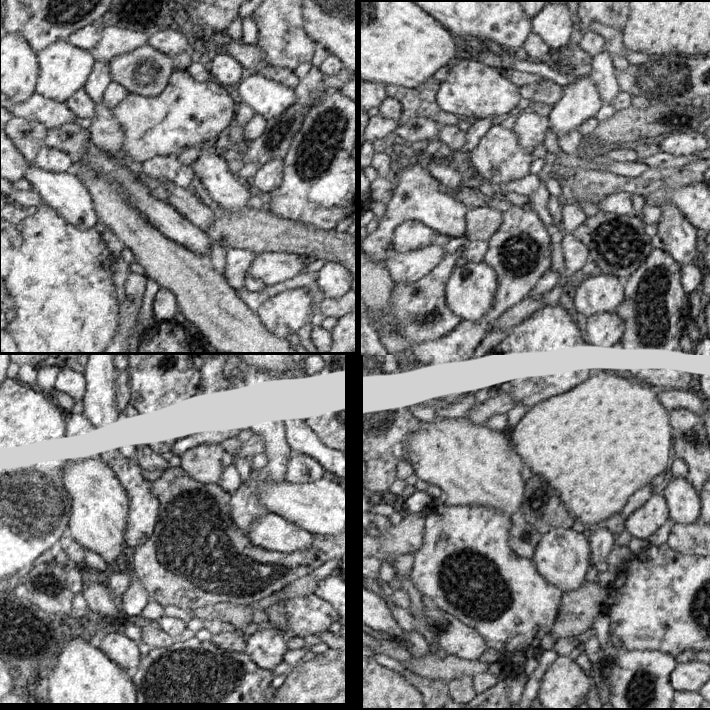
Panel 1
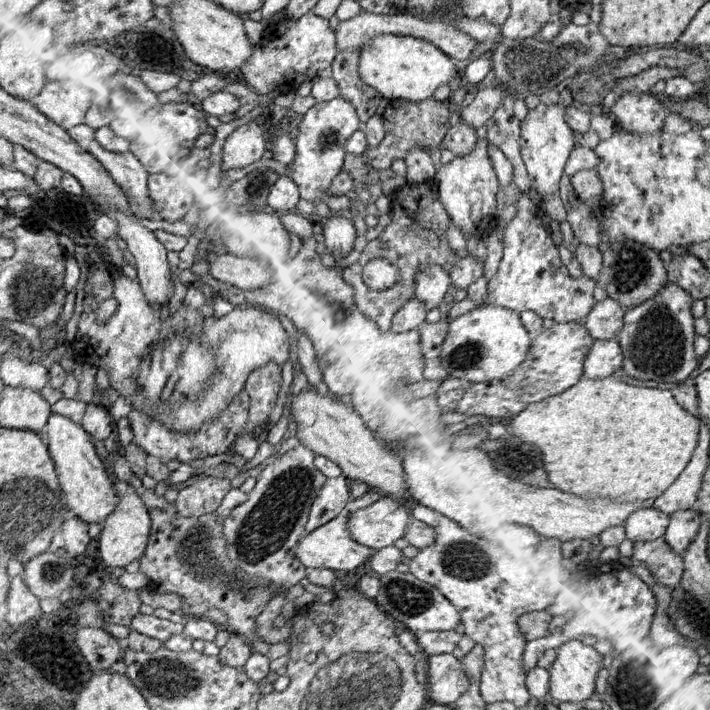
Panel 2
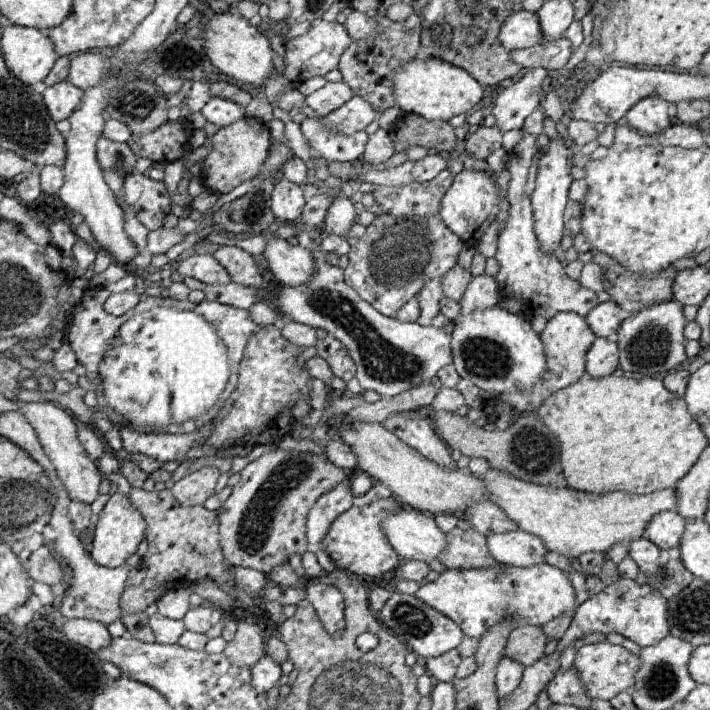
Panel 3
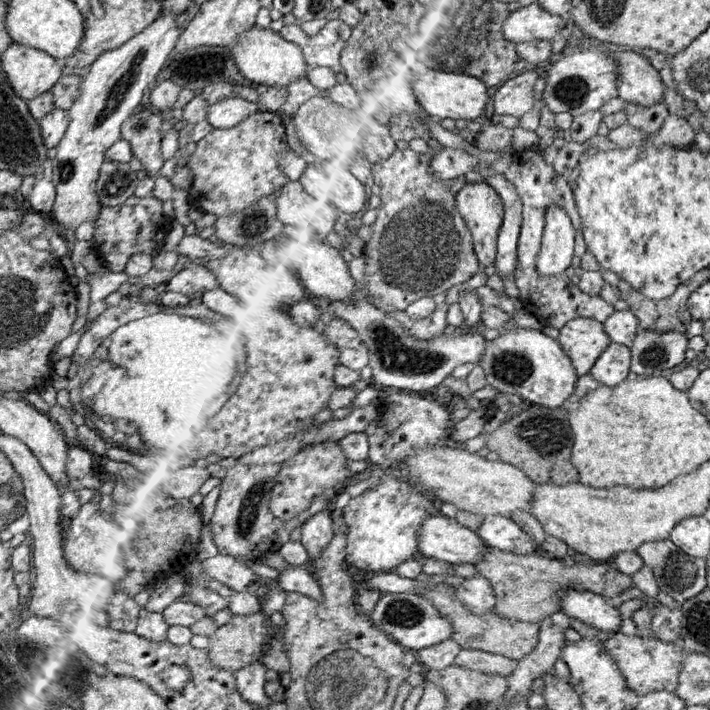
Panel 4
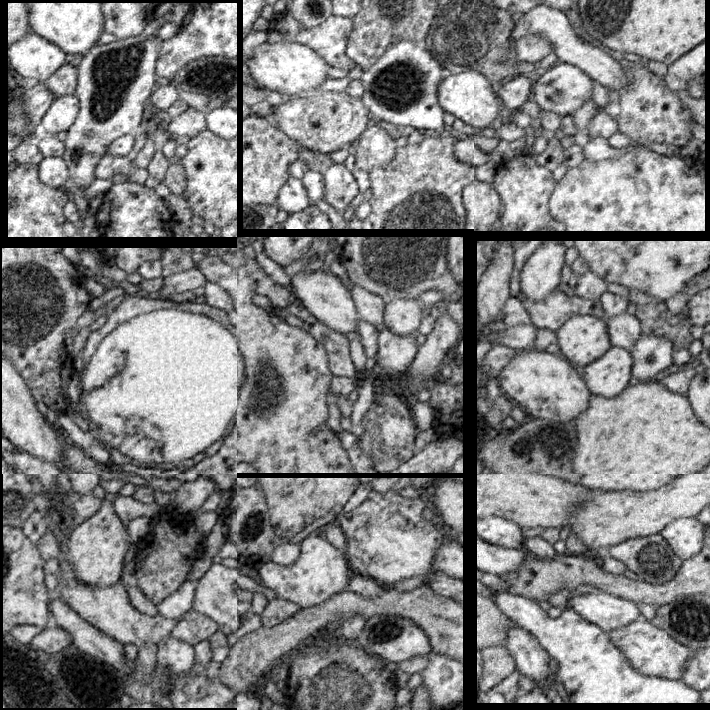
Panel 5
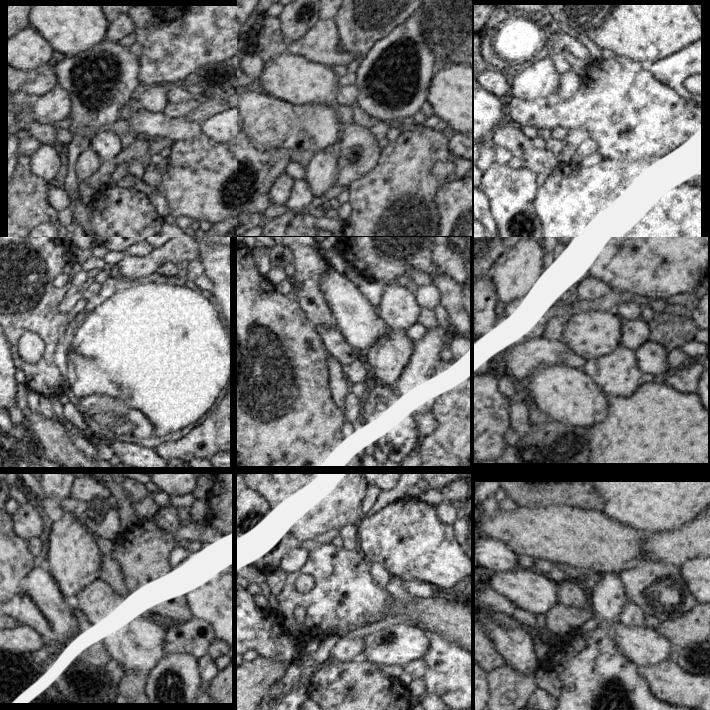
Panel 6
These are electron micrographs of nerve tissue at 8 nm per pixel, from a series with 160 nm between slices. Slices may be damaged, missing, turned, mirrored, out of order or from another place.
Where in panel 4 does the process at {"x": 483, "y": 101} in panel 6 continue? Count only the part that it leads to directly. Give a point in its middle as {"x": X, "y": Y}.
{"x": 443, "y": 95}

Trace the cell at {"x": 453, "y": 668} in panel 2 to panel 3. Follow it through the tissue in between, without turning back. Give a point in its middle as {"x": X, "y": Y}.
{"x": 442, "y": 698}

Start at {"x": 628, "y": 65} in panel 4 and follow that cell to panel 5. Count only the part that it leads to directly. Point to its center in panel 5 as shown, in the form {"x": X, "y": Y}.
{"x": 549, "y": 23}

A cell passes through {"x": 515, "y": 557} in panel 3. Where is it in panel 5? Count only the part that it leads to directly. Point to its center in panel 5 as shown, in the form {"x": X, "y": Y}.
{"x": 498, "y": 531}

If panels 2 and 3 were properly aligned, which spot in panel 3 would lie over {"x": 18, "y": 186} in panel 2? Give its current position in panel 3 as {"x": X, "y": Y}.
{"x": 1, "y": 187}

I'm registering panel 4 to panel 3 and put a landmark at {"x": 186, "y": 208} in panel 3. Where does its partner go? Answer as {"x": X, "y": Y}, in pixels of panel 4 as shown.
{"x": 187, "y": 218}

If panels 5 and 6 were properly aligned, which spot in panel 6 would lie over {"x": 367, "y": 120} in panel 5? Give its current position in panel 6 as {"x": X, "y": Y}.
{"x": 351, "y": 118}

